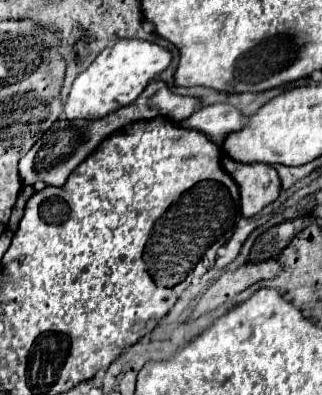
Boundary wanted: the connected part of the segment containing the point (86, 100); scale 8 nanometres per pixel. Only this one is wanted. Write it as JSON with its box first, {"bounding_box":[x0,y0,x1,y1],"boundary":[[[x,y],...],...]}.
{"bounding_box":[65,38,171,120],"boundary":[[[137,38],[117,40],[115,44],[107,46],[93,60],[93,64],[75,78],[71,92],[69,92],[69,98],[65,102],[65,116],[69,120],[73,120],[73,118],[97,118],[97,116],[107,116],[109,112],[115,112],[121,106],[127,106],[169,64],[171,64],[171,52],[167,48],[161,48],[153,42],[137,40]]]}

